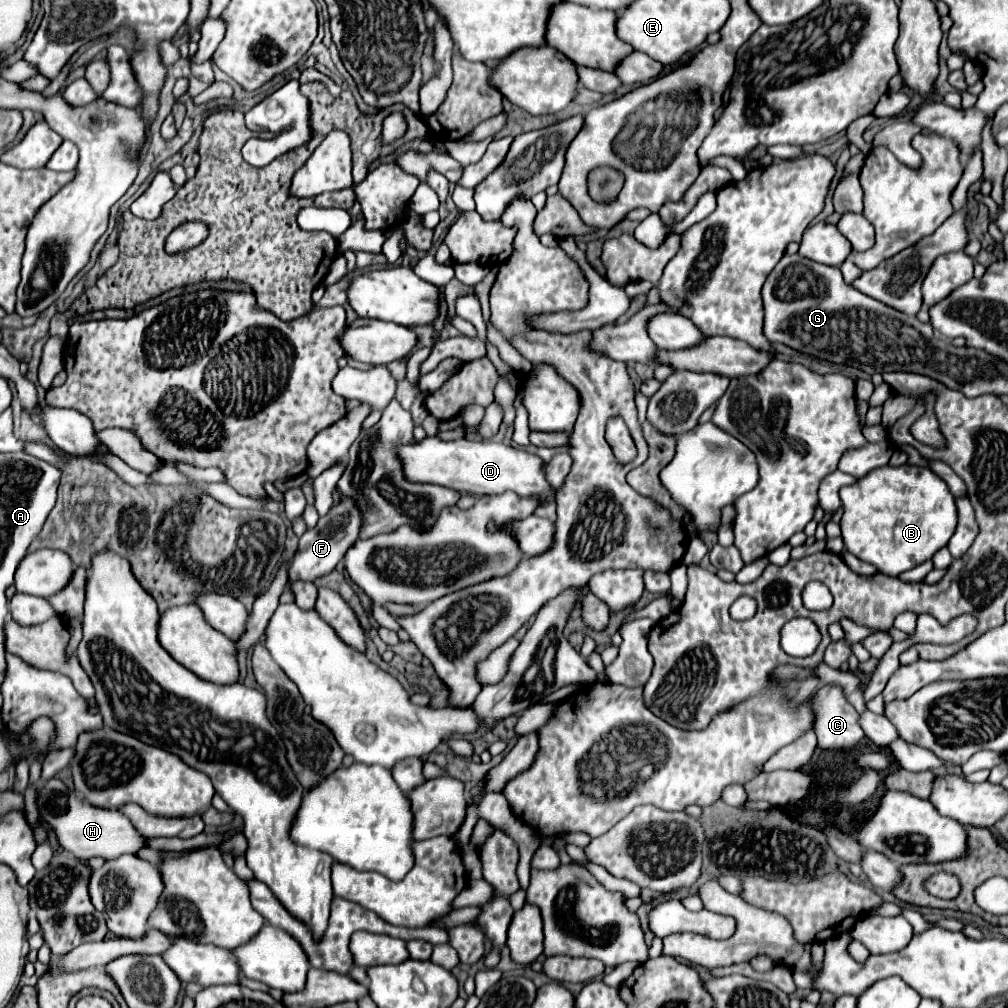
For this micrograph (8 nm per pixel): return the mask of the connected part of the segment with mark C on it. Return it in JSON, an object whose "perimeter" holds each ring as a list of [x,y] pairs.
{"perimeter":[[[826,684],[810,698],[818,746],[824,750],[852,750],[864,738],[858,712],[846,700],[840,686]]]}

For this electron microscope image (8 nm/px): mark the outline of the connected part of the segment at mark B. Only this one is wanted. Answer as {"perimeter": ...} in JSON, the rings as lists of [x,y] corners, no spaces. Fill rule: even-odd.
{"perimeter":[[[882,466],[860,478],[852,486],[844,486],[840,490],[842,498],[842,540],[848,552],[852,552],[856,558],[876,566],[880,574],[886,576],[898,576],[926,560],[932,560],[932,556],[948,544],[956,530],[956,504],[954,496],[948,492],[948,486],[936,476],[930,468],[918,468],[918,466]]]}

